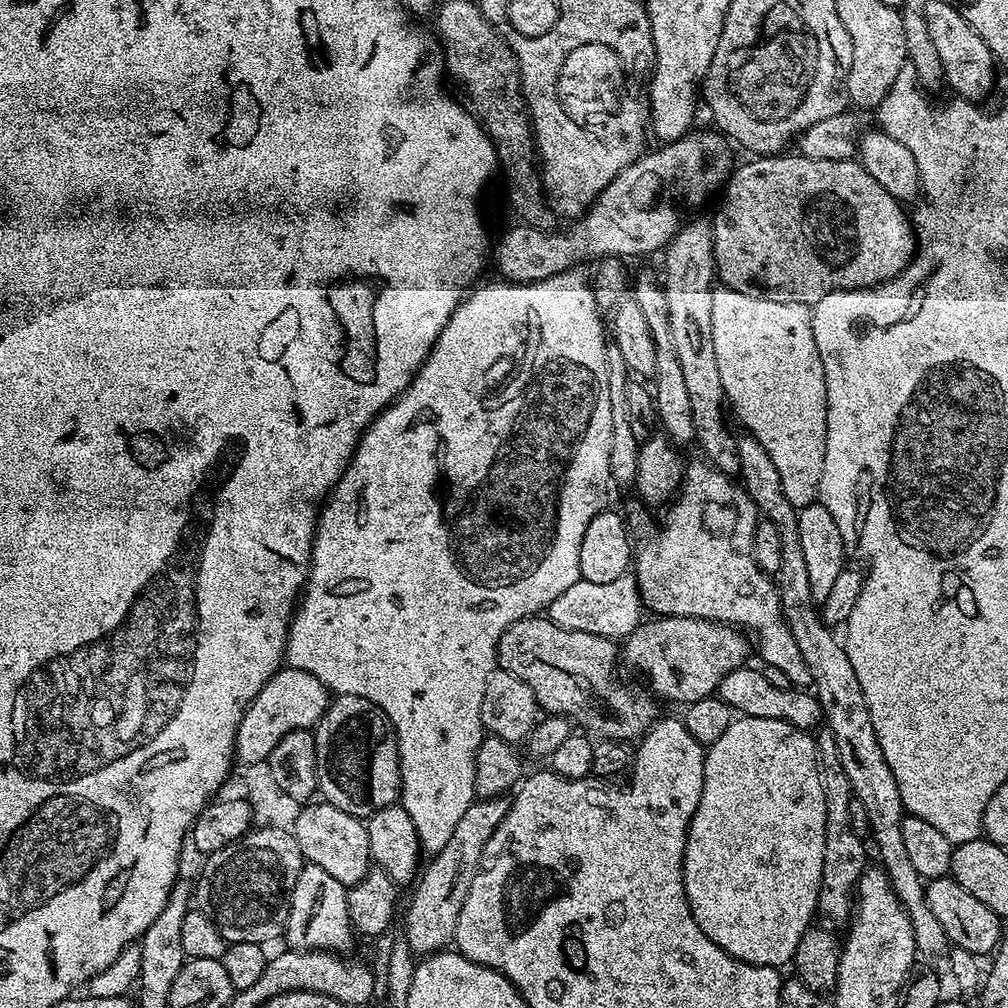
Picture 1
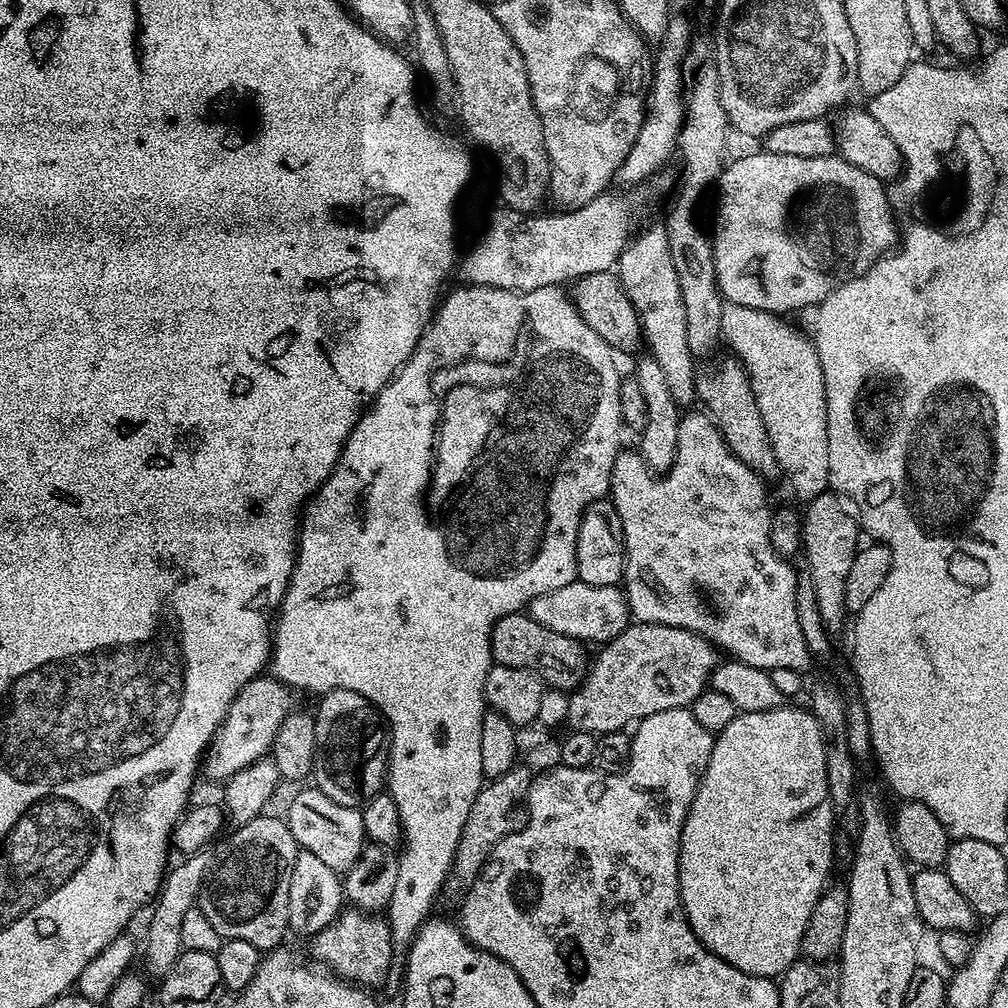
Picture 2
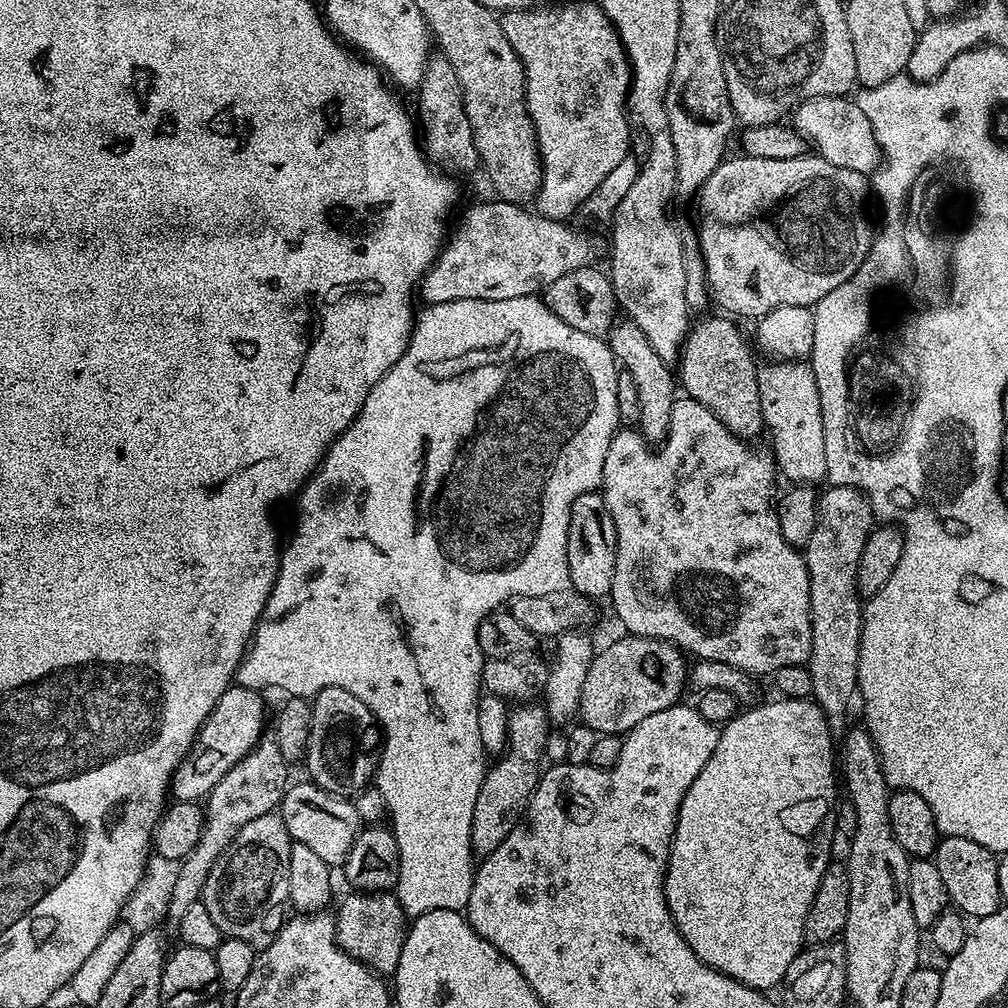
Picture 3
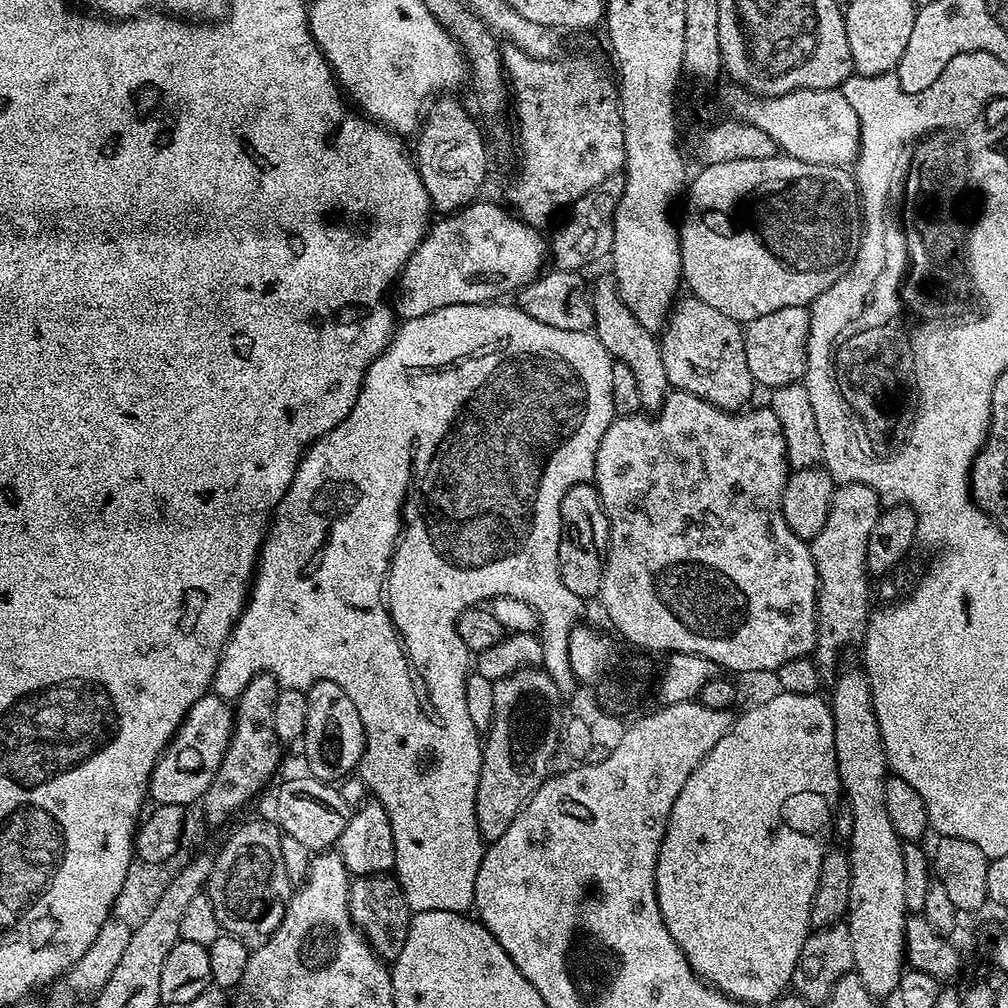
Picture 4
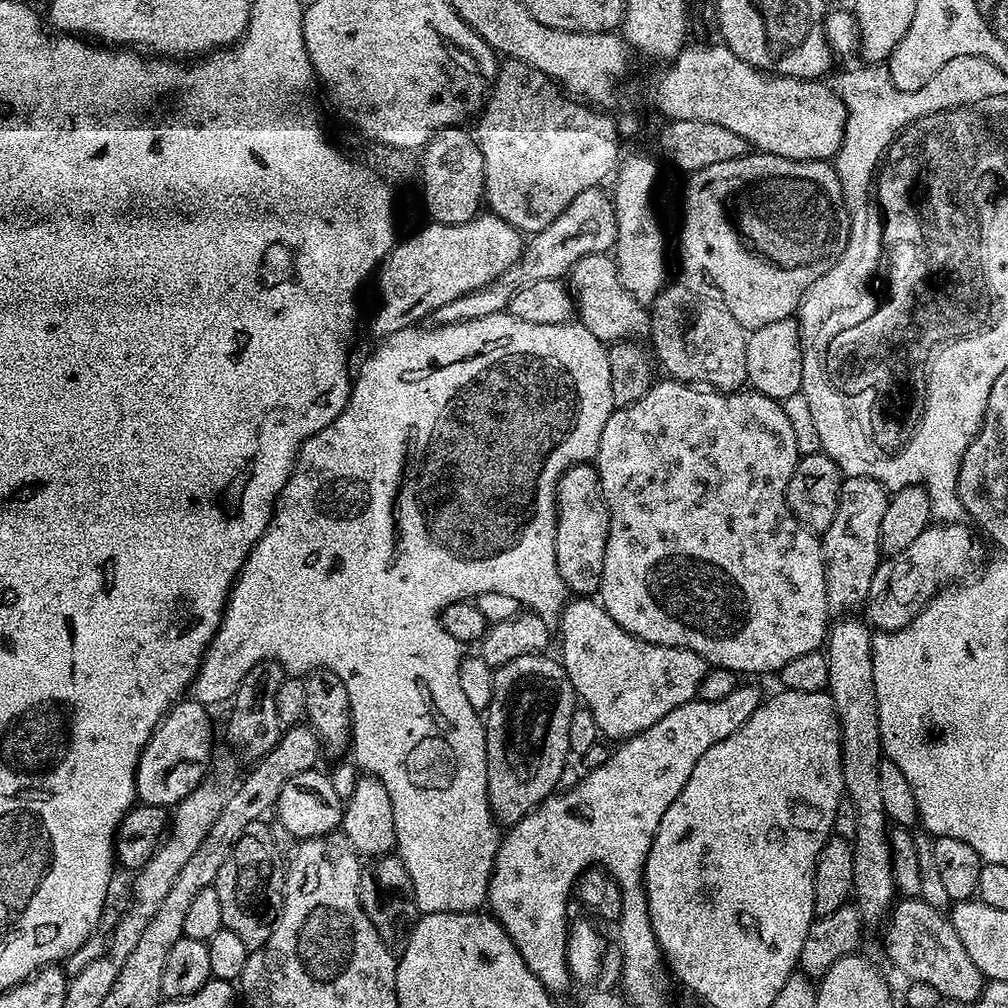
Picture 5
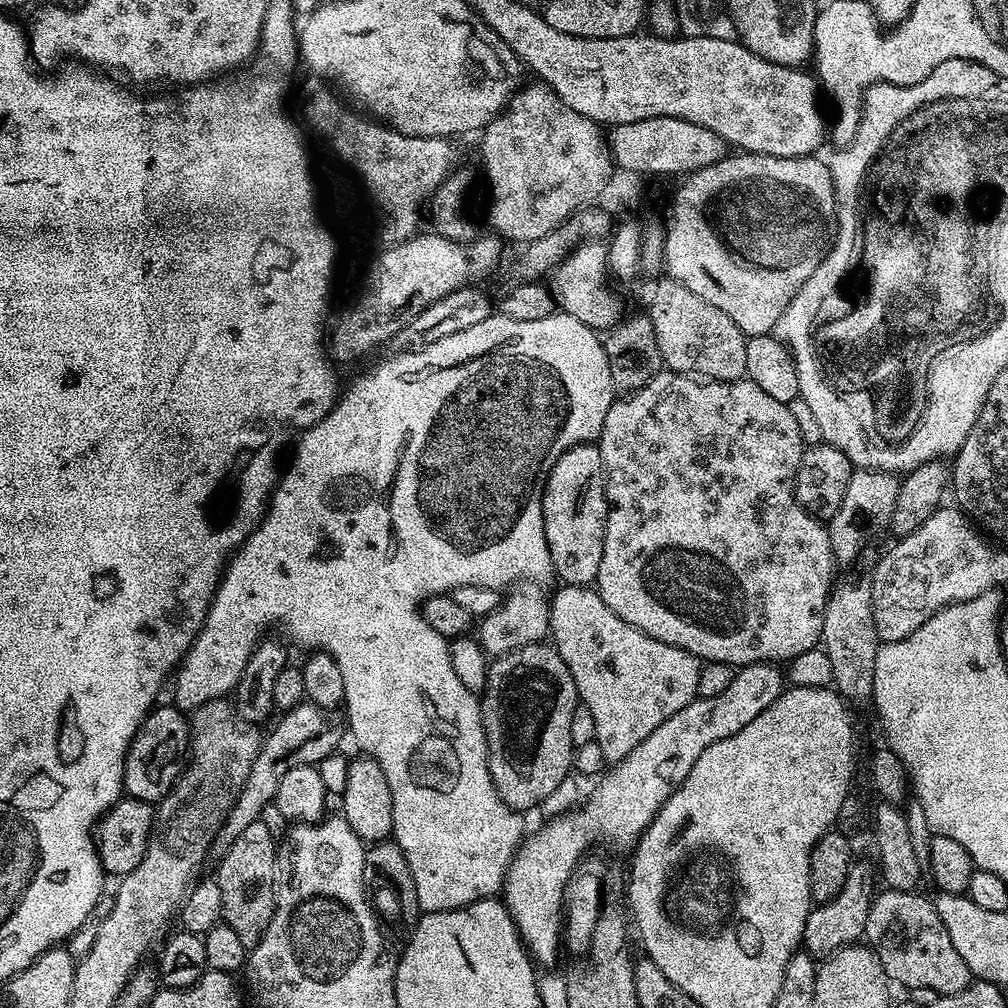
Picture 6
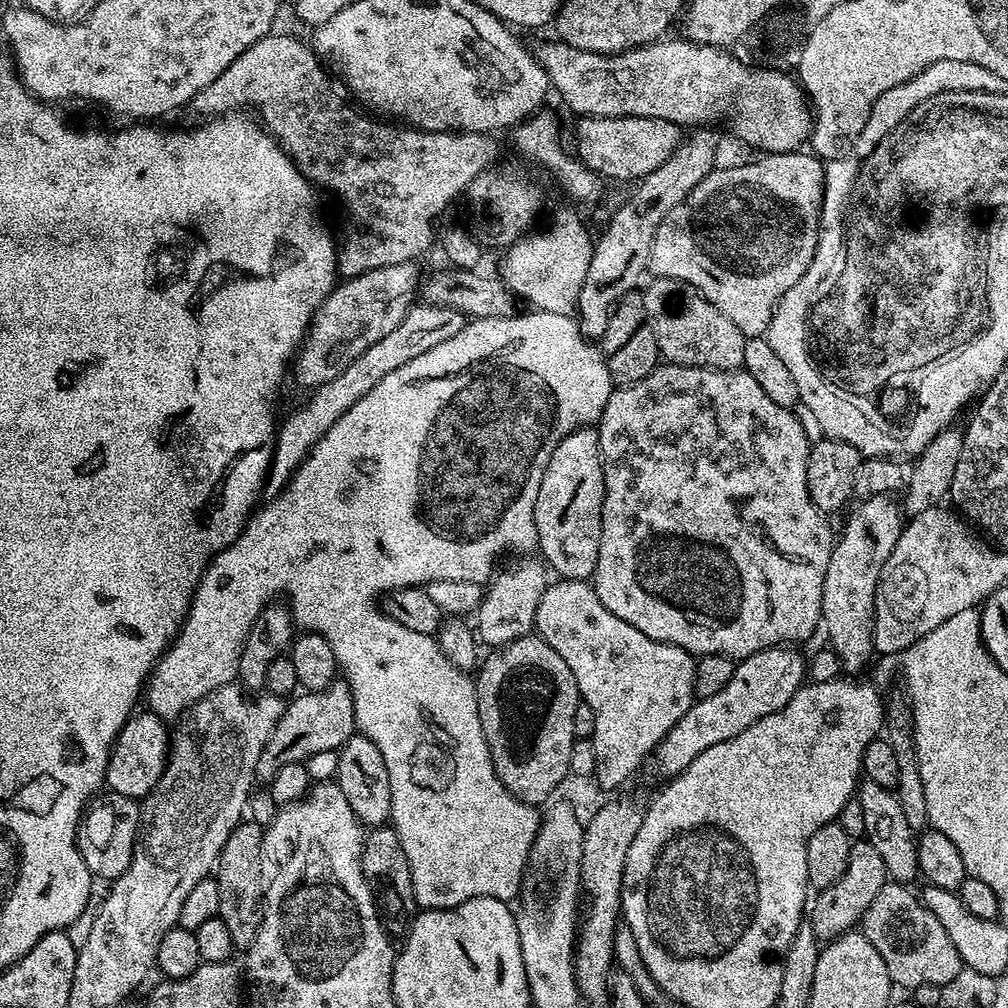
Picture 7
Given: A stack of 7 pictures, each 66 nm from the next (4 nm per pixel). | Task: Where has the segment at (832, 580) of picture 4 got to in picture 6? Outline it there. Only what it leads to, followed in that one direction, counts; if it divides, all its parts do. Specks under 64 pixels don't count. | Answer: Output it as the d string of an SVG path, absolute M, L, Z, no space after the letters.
M860 466L853 471L850 482L846 482L846 495L842 506L827 525L832 559L837 565L852 564L868 548L872 535L881 528L887 529L898 497L901 477L895 472L879 472L873 466Z

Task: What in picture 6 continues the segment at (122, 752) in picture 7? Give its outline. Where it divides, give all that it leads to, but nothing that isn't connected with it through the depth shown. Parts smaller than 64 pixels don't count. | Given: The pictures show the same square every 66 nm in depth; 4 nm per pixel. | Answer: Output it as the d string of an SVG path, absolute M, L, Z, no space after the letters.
M153 707L124 759L124 792L133 800L158 802L180 777L190 752L190 720L181 709Z

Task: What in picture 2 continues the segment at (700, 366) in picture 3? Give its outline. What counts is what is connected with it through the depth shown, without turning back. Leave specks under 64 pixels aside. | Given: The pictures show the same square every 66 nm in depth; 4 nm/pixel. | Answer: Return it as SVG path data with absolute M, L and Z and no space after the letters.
M735 357L727 359L716 365L712 370L696 379L696 395L700 402L704 402L705 411L714 420L717 428L728 443L728 449L737 456L746 466L753 468L760 479L765 482L780 480L782 473L780 463L774 454L774 446L770 442L770 434L766 434L766 426L762 416L758 414L758 404L750 386L748 373L739 364Z

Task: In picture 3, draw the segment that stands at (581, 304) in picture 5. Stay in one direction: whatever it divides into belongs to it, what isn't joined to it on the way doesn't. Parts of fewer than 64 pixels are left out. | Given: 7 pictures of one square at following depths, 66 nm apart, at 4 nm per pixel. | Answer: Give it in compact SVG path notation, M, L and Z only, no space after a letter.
M624 318L613 323L612 330L606 337L606 343L611 348L613 356L622 365L623 371L628 372L630 378L634 378L634 387L638 390L638 414L640 415L638 431L640 435L649 442L663 442L668 437L670 414L678 399L678 380L673 369L666 362L662 362L662 358L658 358L658 354L654 352L654 346L646 342L646 334L642 334L642 330L638 330L638 326L630 319Z

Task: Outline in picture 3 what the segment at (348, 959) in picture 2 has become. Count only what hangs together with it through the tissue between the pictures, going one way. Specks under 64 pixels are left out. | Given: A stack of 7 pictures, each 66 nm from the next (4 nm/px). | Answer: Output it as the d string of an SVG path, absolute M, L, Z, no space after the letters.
M349 891L349 896L340 904L340 913L335 913L336 942L348 956L352 956L359 964L365 964L377 976L388 978L393 975L398 966L398 958L402 958L402 946L408 936L410 927L398 898L391 891L387 892L358 892Z

